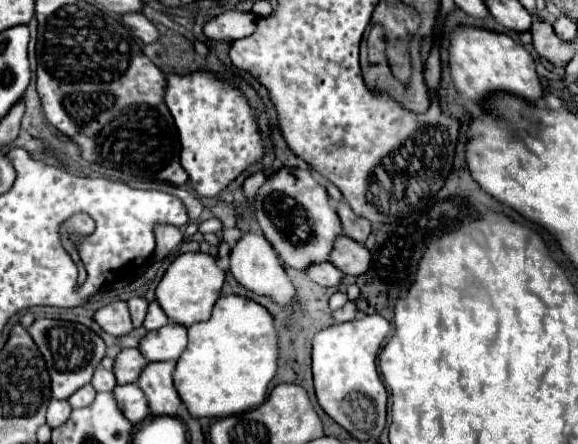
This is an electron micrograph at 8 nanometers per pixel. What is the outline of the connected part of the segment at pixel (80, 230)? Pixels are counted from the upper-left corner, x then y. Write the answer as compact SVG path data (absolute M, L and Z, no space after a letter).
M74 215L74 217L68 219L66 225L62 227L62 245L64 245L64 248L70 257L72 257L74 263L78 265L78 269L82 267L82 272L79 273L78 277L78 285L82 285L82 283L86 281L87 273L83 263L80 262L80 257L72 241L70 241L70 237L72 237L72 235L90 235L92 231L94 231L94 221L92 221L88 215Z

